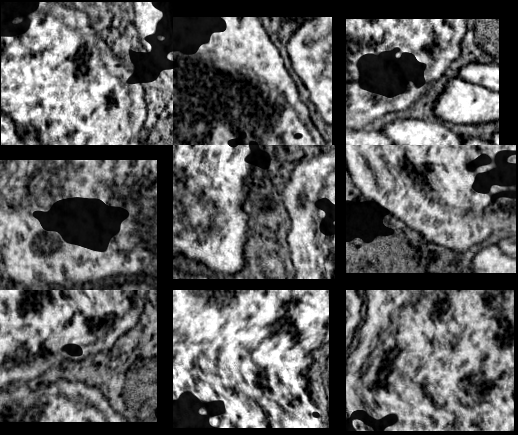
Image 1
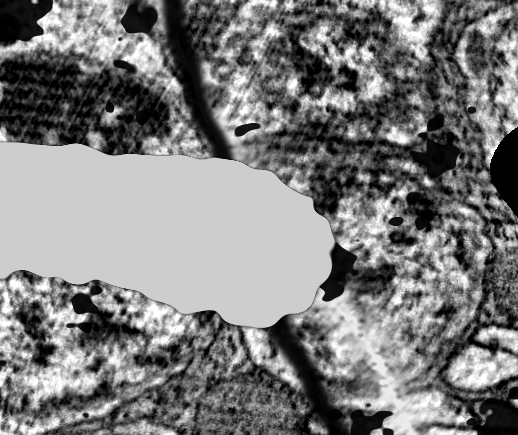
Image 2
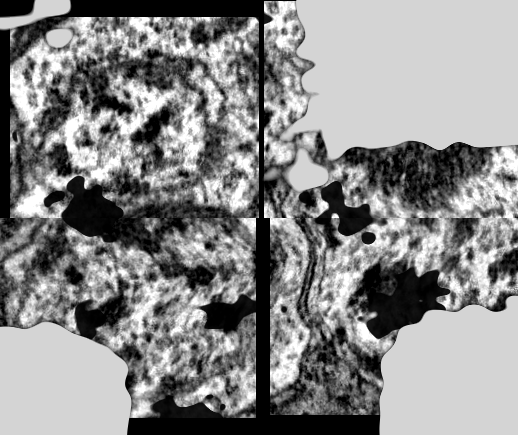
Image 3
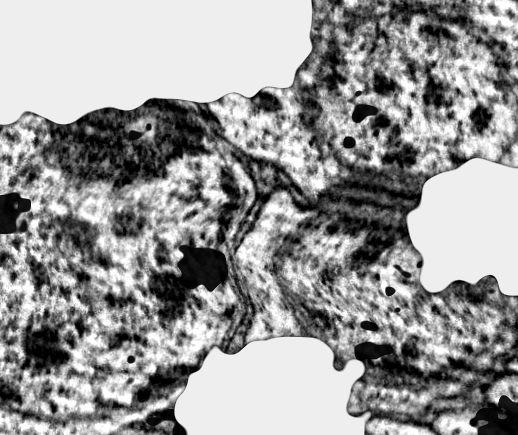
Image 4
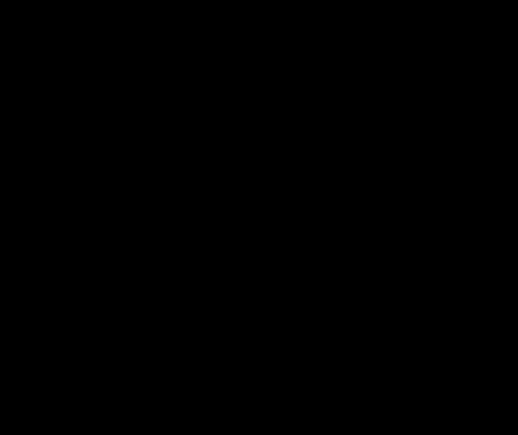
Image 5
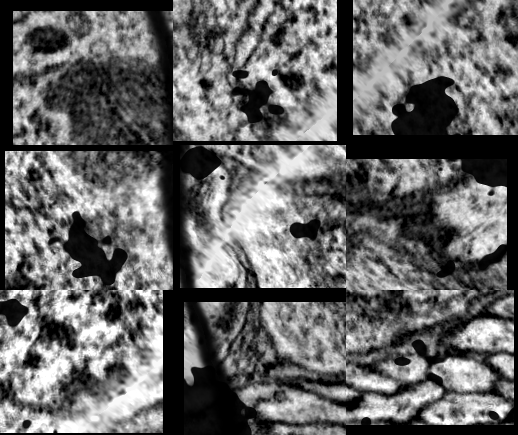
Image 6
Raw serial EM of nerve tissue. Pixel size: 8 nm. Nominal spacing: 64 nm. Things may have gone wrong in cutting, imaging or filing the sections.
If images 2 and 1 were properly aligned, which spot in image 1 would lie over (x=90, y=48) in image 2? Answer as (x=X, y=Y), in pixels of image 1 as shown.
(x=219, y=44)

